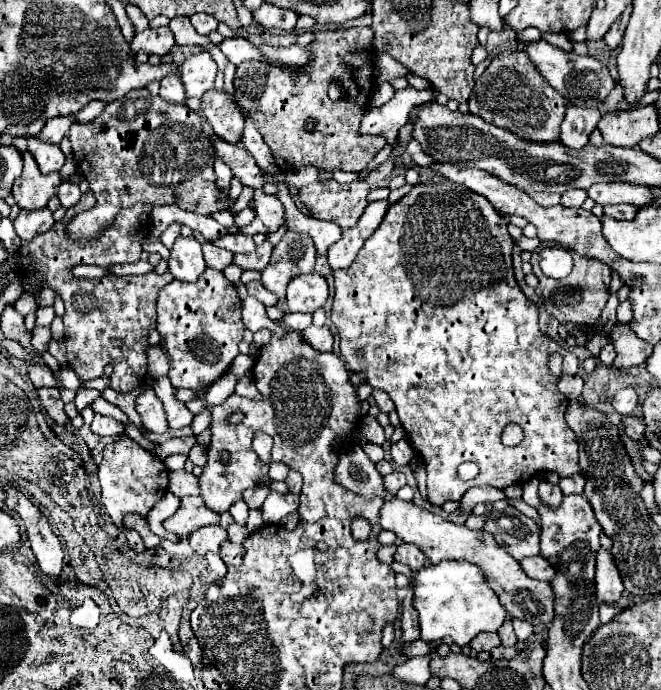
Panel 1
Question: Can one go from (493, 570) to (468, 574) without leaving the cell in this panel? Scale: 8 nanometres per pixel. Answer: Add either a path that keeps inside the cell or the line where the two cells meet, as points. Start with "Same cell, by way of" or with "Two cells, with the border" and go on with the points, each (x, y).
Two cells, with the border (431, 563), (436, 564), (443, 560), (454, 560), (468, 561), (468, 563), (476, 565), (483, 573), (490, 589), (498, 595), (504, 609)

